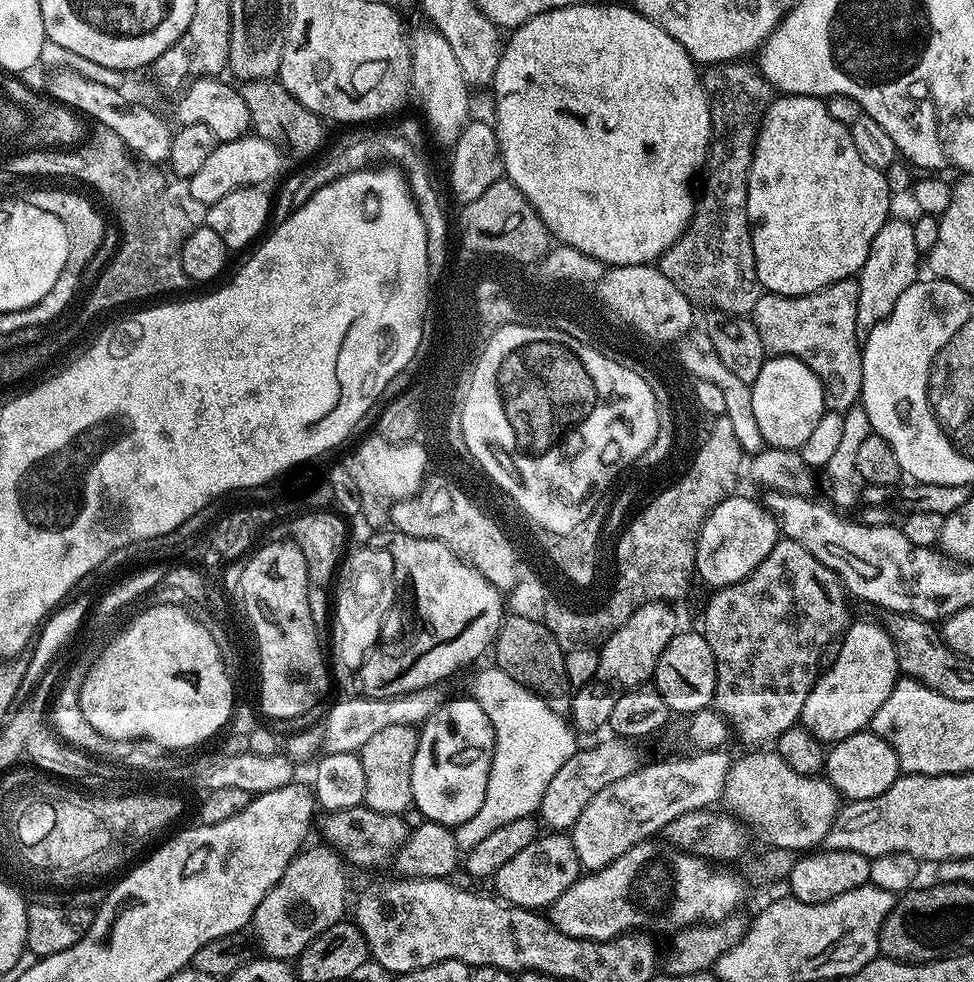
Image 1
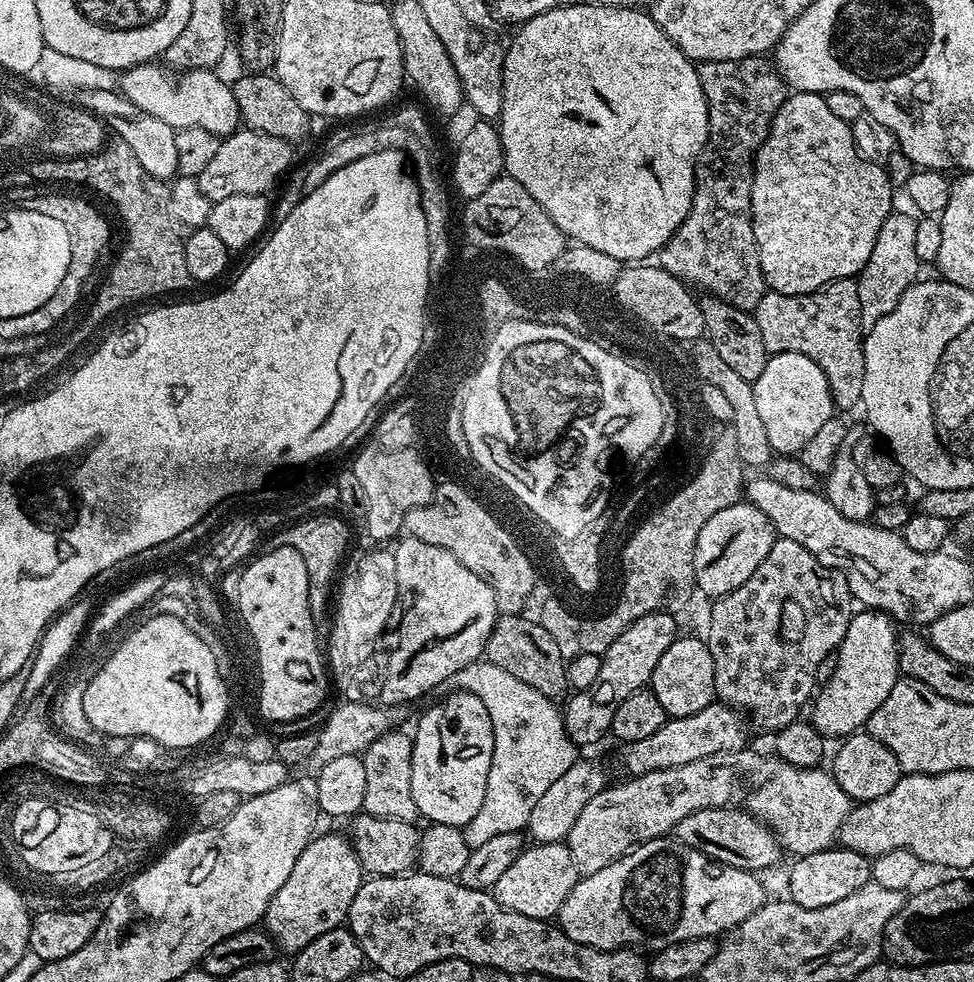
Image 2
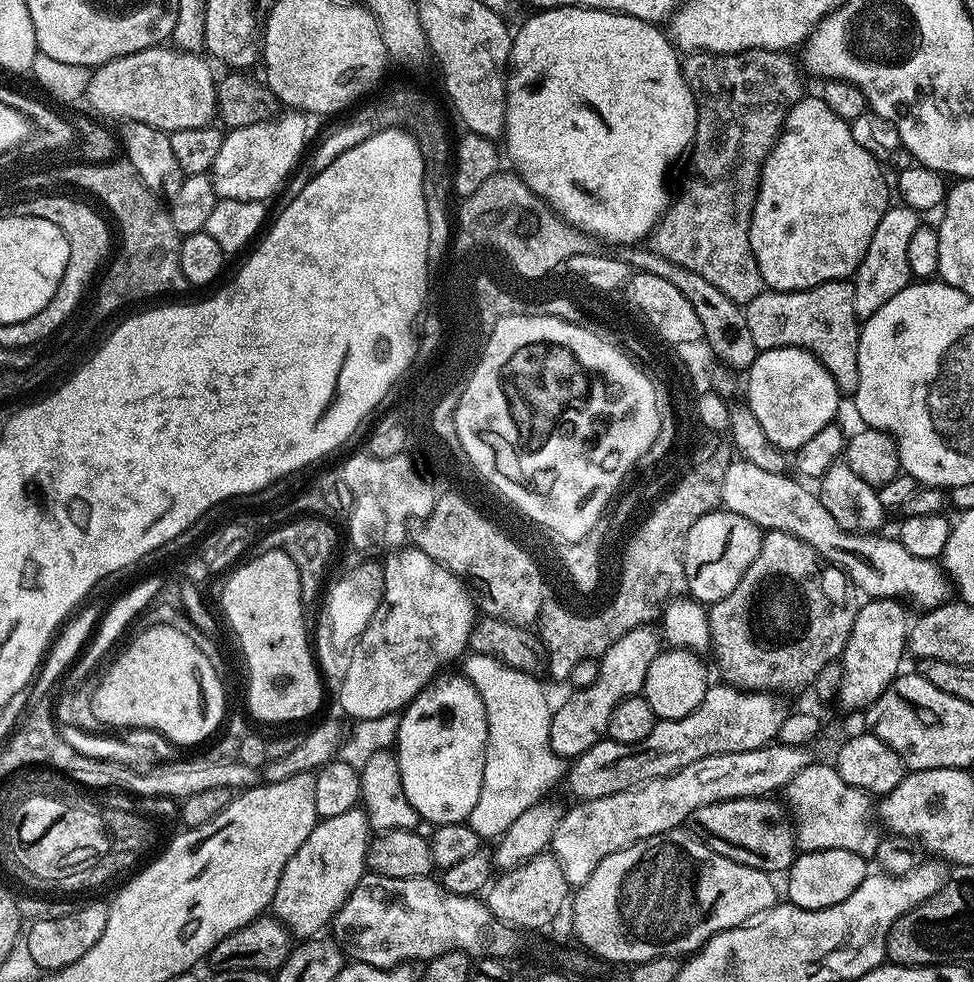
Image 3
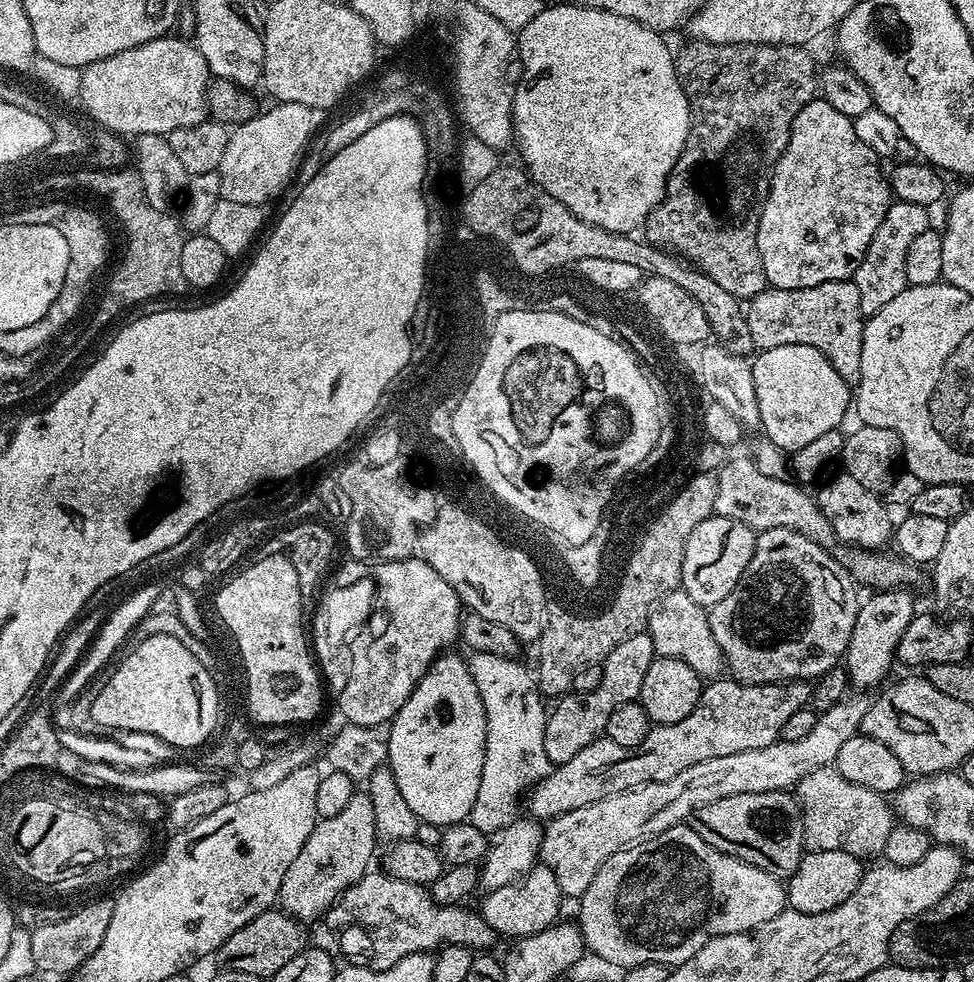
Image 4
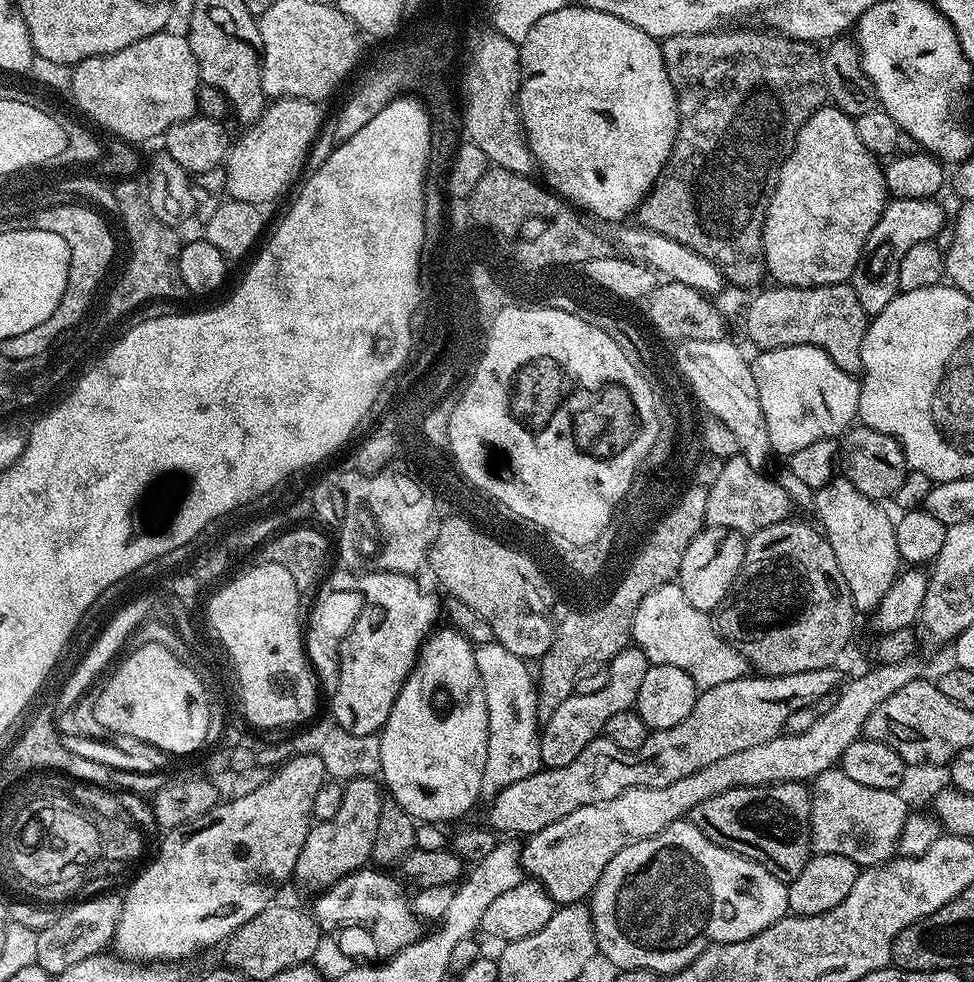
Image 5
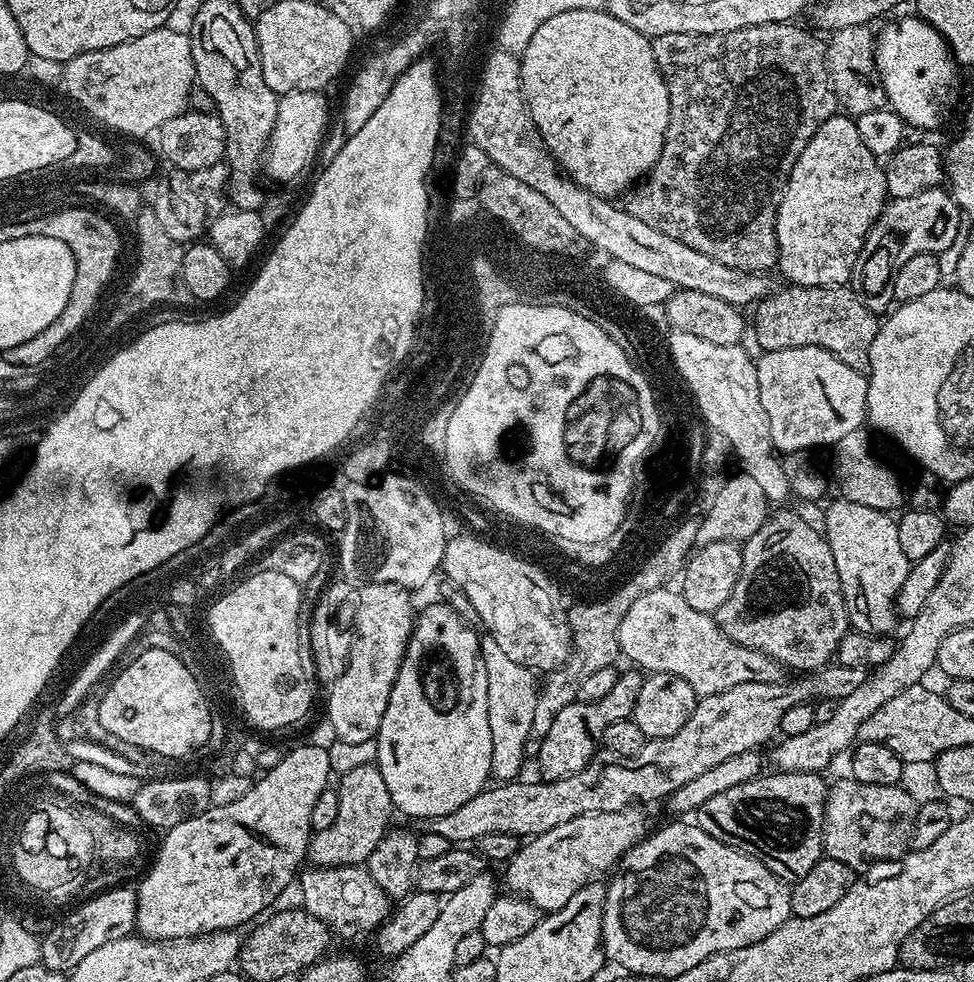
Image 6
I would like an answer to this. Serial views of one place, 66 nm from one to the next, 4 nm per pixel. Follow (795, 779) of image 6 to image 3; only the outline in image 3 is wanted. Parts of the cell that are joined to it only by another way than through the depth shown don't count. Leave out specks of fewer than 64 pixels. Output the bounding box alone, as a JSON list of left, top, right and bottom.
[686,796,798,874]

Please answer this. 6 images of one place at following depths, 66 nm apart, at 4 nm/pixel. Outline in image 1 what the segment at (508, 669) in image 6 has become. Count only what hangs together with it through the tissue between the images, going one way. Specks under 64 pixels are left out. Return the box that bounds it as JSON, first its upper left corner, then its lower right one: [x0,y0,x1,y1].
[455,666,578,850]

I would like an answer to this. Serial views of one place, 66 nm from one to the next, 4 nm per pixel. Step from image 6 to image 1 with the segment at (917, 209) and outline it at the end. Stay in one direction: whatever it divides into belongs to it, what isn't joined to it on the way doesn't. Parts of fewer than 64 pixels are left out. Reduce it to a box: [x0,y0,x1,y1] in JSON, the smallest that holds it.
[858,218,922,326]

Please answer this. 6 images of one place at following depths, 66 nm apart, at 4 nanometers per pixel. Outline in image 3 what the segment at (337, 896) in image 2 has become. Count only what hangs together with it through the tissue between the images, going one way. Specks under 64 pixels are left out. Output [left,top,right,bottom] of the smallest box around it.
[270,806,370,938]

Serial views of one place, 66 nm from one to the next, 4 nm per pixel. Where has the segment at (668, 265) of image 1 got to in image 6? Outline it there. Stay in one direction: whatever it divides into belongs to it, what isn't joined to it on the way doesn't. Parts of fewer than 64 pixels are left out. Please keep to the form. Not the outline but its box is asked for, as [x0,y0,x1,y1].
[626,22,838,274]

